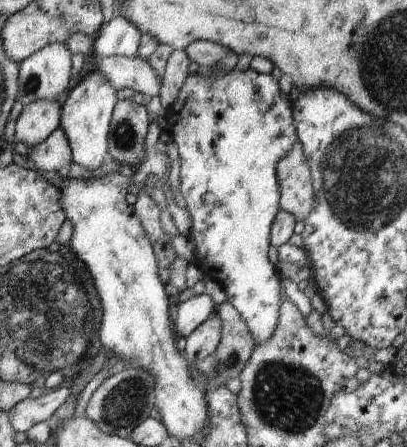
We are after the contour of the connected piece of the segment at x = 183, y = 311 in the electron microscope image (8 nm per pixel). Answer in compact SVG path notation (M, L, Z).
M200 294L180 303L175 321L178 338L188 338L208 317L212 317L216 307L207 294Z

